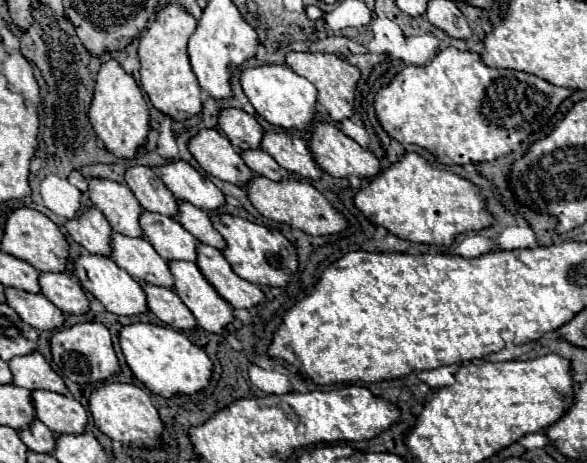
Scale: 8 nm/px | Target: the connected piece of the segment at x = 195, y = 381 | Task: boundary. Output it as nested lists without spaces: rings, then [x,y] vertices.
[[[137,322],[121,330],[119,344],[127,360],[127,366],[131,368],[135,378],[153,394],[171,398],[175,394],[195,394],[209,386],[213,374],[213,362],[183,332],[175,332],[169,326]]]

